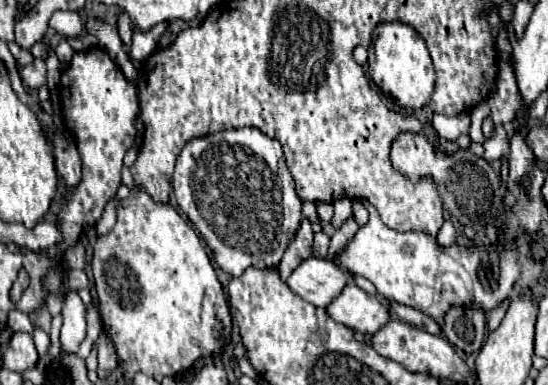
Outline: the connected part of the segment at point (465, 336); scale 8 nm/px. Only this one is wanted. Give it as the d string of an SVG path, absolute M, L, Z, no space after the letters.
M451 308L445 316L443 334L465 354L479 352L485 336L485 314L479 308Z

